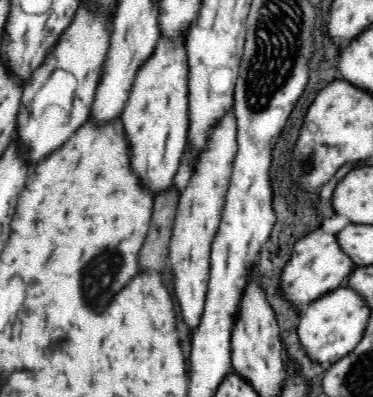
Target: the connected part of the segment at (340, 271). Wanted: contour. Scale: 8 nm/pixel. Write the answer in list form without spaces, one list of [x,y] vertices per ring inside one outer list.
[[[320,225],[296,241],[278,288],[278,291],[288,299],[290,305],[304,308],[313,300],[318,299],[319,296],[325,295],[344,284],[348,276],[352,274],[356,264],[352,261],[352,257],[342,249],[336,236],[336,233],[326,232]]]

